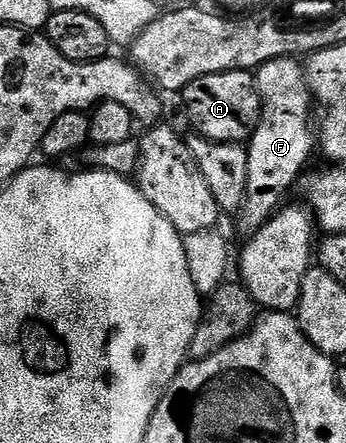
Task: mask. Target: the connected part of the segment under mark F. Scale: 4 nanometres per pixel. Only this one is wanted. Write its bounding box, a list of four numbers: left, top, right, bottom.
[237,57,316,235]

